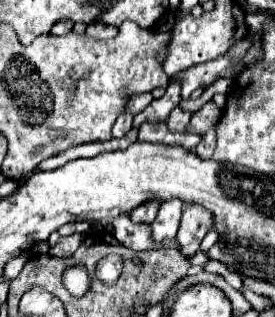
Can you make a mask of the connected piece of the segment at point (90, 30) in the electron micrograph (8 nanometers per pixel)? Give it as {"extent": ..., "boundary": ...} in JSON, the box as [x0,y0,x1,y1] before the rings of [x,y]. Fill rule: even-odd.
{"extent":[86,24,118,40],"boundary":[[[90,24],[86,28],[86,34],[92,38],[98,38],[98,40],[104,40],[104,38],[114,38],[118,34],[118,28],[106,26],[106,24]]]}

